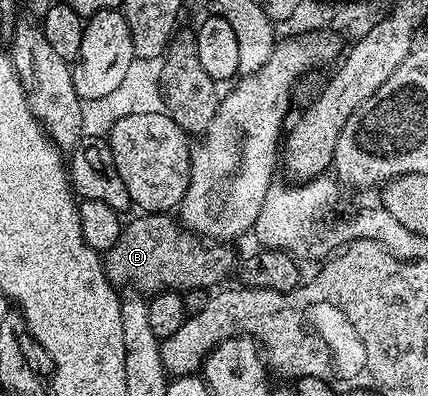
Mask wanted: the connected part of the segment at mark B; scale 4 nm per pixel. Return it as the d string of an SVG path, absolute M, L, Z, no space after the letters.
M143 212L138 216L140 218L124 225L123 231L117 236L117 244L113 244L113 248L102 255L103 270L112 286L132 286L135 289L132 291L150 296L160 294L163 290L186 292L215 288L226 283L230 274L232 277L237 266L237 257L227 247L230 245L219 240L204 240L170 213Z

